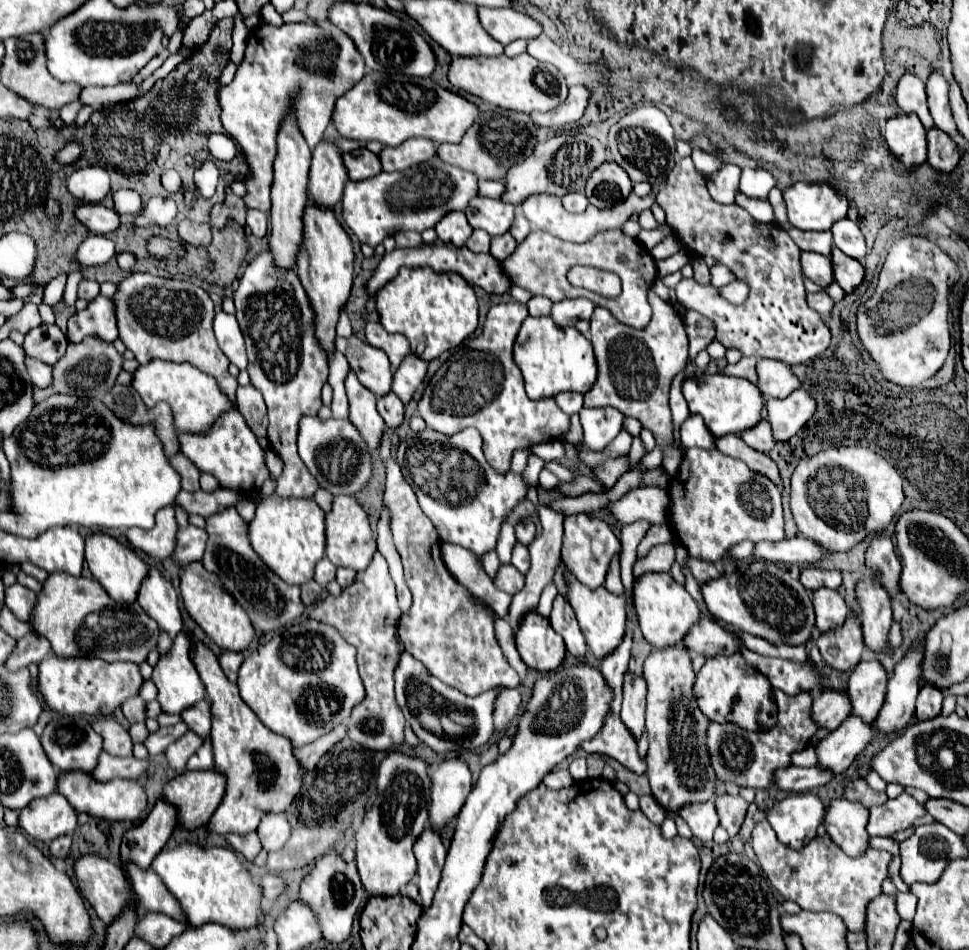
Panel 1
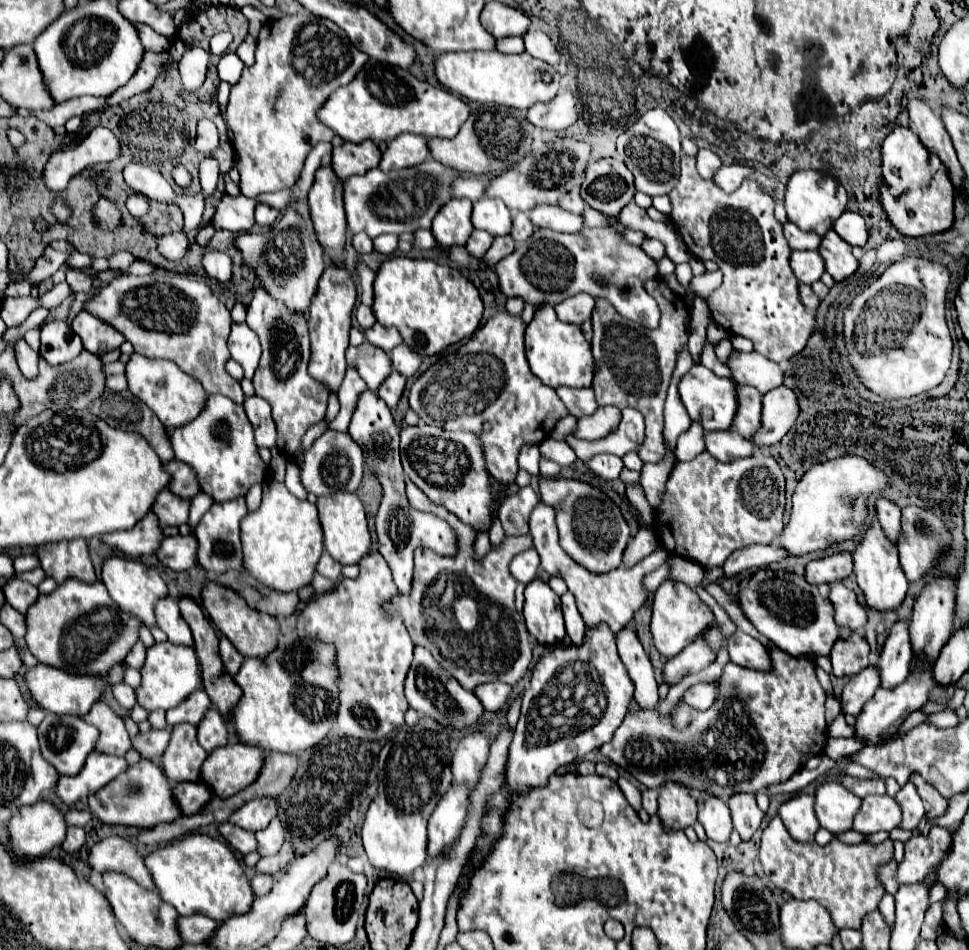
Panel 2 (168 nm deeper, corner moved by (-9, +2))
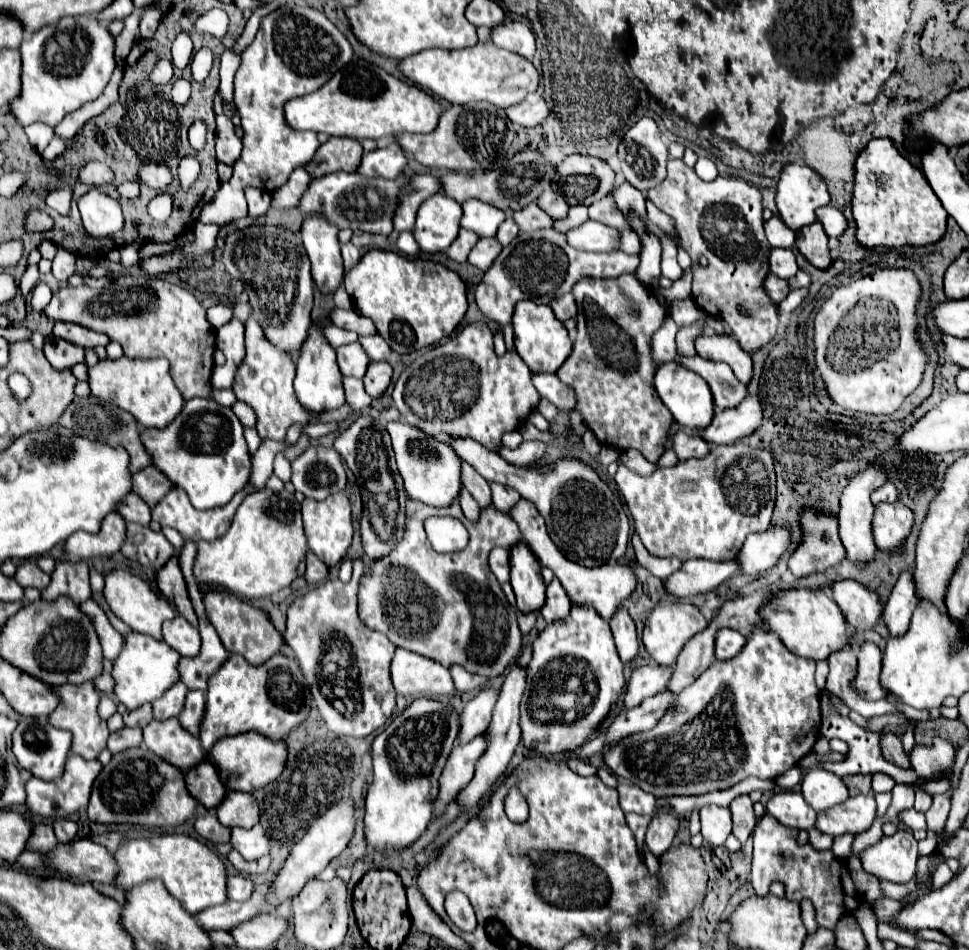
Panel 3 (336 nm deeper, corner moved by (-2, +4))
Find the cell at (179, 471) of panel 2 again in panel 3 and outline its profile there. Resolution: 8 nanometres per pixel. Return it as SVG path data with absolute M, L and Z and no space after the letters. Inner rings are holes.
M148 466L132 476L132 492L148 502L148 506L160 502L160 498L164 498L170 488L172 484L168 482L168 478L164 478L164 474L160 474L154 466Z

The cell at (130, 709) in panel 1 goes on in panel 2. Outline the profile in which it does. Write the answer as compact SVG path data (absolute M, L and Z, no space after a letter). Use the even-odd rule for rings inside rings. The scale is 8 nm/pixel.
M117 684L115 688L113 688L113 696L115 696L115 700L125 708L125 710L131 710L135 704L137 704L137 694L135 694L135 690L129 686L129 684Z

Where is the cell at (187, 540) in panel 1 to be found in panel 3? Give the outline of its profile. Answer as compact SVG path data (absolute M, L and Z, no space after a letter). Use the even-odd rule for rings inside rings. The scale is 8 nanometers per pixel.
M128 522L126 540L120 552L130 560L140 562L142 566L152 566L158 570L160 566L164 566L168 558L172 558L176 550L164 538L162 532L154 532L148 526L138 526Z

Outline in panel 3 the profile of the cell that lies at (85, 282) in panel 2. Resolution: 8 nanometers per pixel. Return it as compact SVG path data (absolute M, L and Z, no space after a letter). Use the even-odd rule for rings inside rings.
M59 245L56 258L52 260L52 274L56 276L58 282L66 282L74 274L74 262L76 262L76 256Z

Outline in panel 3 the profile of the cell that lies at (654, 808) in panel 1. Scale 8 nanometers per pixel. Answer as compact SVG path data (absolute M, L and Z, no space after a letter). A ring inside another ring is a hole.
M620 782L618 784L620 794L620 806L624 812L636 812L636 814L654 814L656 812L656 798L644 790L640 790L636 784Z

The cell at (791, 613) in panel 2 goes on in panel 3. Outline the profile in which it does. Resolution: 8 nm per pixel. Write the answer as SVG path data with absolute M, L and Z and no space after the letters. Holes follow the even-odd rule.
M788 590L780 602L768 602L768 606L764 606L760 612L764 614L764 622L770 626L770 630L776 632L786 648L796 656L826 660L830 654L842 650L850 638L846 616L822 590Z

